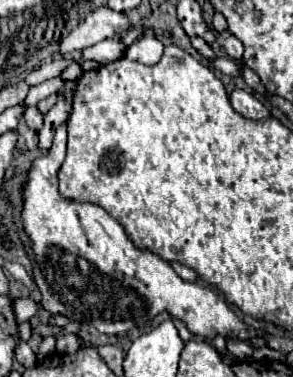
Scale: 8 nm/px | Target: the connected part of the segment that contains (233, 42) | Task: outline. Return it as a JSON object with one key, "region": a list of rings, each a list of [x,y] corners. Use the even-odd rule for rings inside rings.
{"region":[[[230,35],[230,37],[226,39],[226,43],[224,43],[224,51],[226,51],[226,55],[228,55],[230,59],[240,61],[240,59],[242,59],[242,51],[244,51],[244,47],[242,47],[242,43],[240,43],[234,35]]]}

